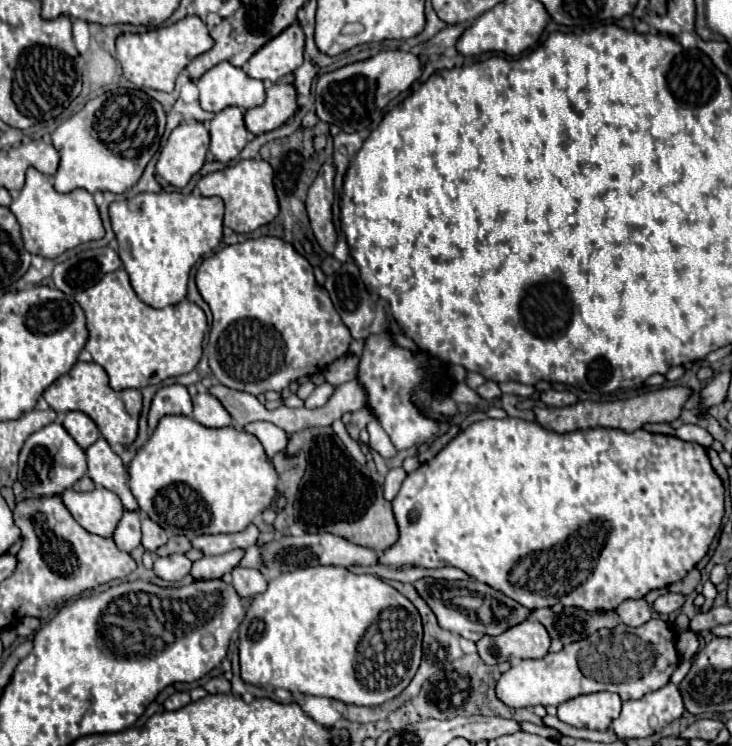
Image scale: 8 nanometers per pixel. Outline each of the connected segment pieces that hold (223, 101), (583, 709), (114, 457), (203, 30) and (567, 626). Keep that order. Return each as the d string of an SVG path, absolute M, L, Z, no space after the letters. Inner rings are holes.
M220 62L196 80L200 90L200 106L208 112L220 112L228 106L256 108L266 100L266 90L260 80L248 78L242 68L230 62Z
M594 692L576 696L558 706L558 718L574 728L608 730L610 722L620 714L622 700L612 692Z
M98 438L88 450L88 476L92 478L94 484L112 490L128 510L138 510L138 502L132 496L128 484L126 484L126 474L124 474L124 464L120 456L110 448L106 438Z
M188 16L180 22L156 30L148 30L144 34L122 34L116 40L116 58L122 64L124 78L140 88L154 88L162 92L174 92L174 82L178 74L194 60L196 56L208 52L214 46L214 40L208 34L206 24Z
M552 608L534 610L532 616L548 630L550 638L558 638L564 644L578 642L600 628L616 628L620 618L616 612L586 612L580 608L564 608L562 614L556 614Z

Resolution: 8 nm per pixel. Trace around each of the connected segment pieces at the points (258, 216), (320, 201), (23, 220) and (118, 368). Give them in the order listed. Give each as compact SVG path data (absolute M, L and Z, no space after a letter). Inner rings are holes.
M240 160L234 166L228 166L220 172L212 172L198 180L198 190L202 196L218 196L226 204L224 226L232 228L236 234L246 234L258 226L270 224L278 216L278 198L272 184L272 168L264 160Z
M325 163L322 170L318 172L318 178L310 186L306 198L306 208L308 208L314 238L326 254L332 254L336 244L336 230L332 219L335 173L333 164Z
M30 168L26 172L26 184L20 190L20 196L10 204L10 210L22 228L24 248L30 254L56 258L84 242L104 238L104 226L92 194L82 188L72 190L68 194L60 194L54 190L50 176L38 172L36 168Z
M124 268L106 274L96 286L76 294L76 302L82 306L86 314L86 328L88 328L88 342L86 350L92 354L94 362L100 364L108 378L112 390L126 390L126 388L144 388L152 384L160 384L166 378L186 374L196 368L202 356L202 340L208 328L206 314L200 306L192 304L190 300L182 300L174 306L166 306L162 310L146 306L130 286L128 274Z

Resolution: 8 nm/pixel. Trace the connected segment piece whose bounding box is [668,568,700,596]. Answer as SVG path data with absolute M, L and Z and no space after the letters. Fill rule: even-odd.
M694 568L694 570L688 572L688 576L686 576L684 580L670 584L670 586L668 586L668 592L676 592L676 594L688 596L688 594L692 594L692 592L696 590L698 584L700 584L700 572Z

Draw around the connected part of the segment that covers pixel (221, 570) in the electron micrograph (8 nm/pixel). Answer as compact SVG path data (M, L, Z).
M230 550L220 556L204 556L202 560L192 564L192 576L196 580L212 580L222 578L222 574L230 572L240 564L246 550Z

